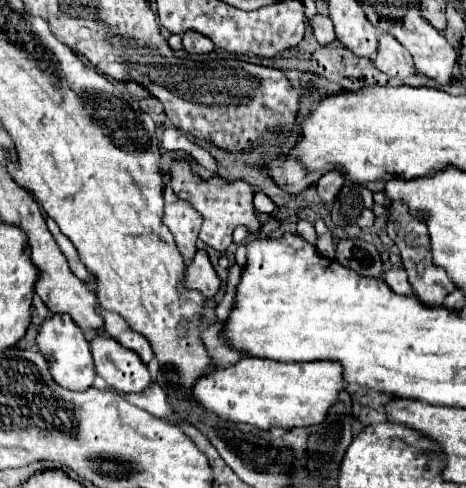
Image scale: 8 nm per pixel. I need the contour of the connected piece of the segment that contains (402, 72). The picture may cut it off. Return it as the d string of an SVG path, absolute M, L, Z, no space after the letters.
M391 34L379 36L379 50L375 52L373 64L393 78L407 78L415 74L411 54L407 54L407 50L403 50L403 46L399 46L399 42L391 38Z

